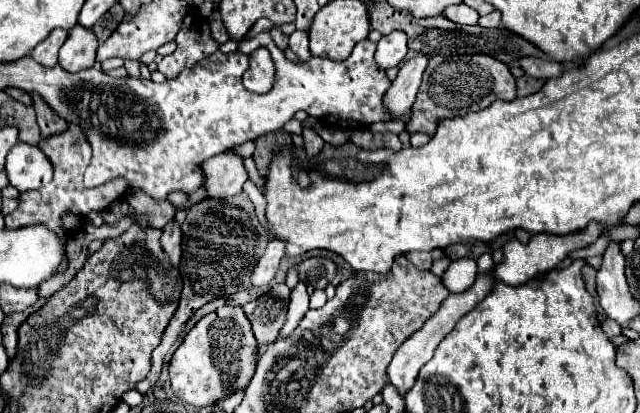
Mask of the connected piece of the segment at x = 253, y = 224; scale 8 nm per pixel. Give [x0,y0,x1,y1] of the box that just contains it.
[135,193,269,393]

